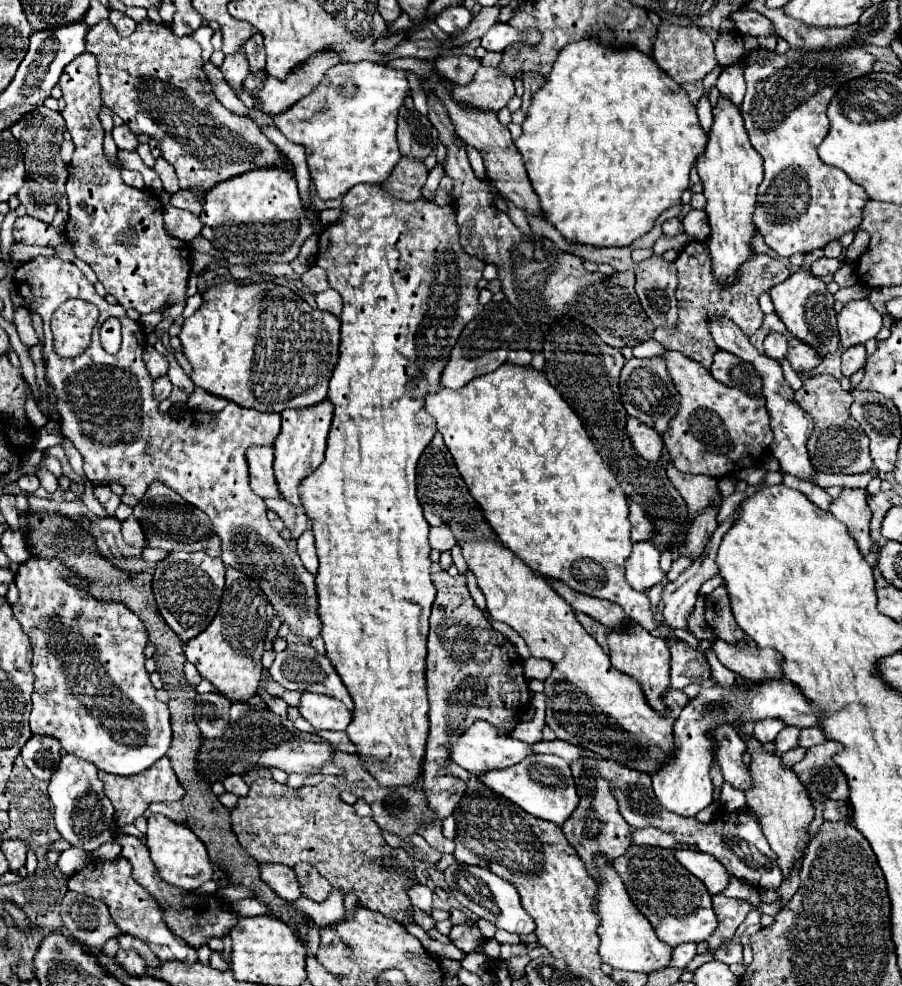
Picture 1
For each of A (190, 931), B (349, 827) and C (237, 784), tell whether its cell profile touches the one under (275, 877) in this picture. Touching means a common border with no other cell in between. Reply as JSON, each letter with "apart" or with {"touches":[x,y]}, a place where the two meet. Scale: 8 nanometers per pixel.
{"A":"apart","B":{"touches":[276,862]},"C":"apart"}

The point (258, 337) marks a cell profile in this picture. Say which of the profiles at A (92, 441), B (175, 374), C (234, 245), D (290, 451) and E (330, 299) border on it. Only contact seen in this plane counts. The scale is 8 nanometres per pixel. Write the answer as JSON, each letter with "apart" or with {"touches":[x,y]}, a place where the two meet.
{"A":{"touches":[253,409]},"B":{"touches":[192,381]},"C":"apart","D":{"touches":[303,408]},"E":{"touches":[328,312]}}

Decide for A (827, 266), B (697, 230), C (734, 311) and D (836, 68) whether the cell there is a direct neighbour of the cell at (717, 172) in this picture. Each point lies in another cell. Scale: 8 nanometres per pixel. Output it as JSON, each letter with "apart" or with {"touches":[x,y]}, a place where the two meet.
{"A":"apart","B":{"touches":[708,223]},"C":{"touches":[713,272]},"D":{"touches":[762,167]}}

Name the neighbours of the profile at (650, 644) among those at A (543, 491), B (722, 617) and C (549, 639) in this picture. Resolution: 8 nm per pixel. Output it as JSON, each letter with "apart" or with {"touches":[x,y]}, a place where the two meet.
{"A":{"touches":[641,626]},"B":"apart","C":{"touches":[641,690]}}

